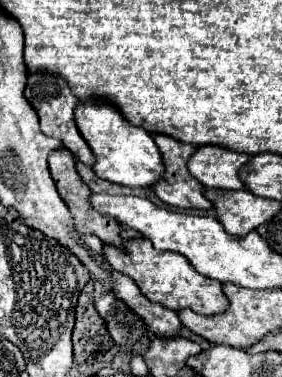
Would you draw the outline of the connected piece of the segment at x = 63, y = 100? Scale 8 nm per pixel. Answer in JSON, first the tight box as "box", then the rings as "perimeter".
{"box":[24,72,96,166],"perimeter":[[[36,72],[36,74],[30,74],[28,76],[28,84],[26,84],[26,90],[24,90],[24,96],[26,100],[32,104],[32,108],[38,112],[38,118],[40,118],[40,128],[52,136],[52,138],[58,138],[80,162],[84,162],[86,166],[92,166],[96,162],[90,146],[84,142],[84,138],[80,136],[78,132],[78,126],[76,126],[76,120],[74,120],[74,110],[76,110],[76,96],[72,94],[72,90],[68,88],[68,84],[64,80],[60,80],[58,76],[52,76],[52,74],[42,74],[42,72]]]}

